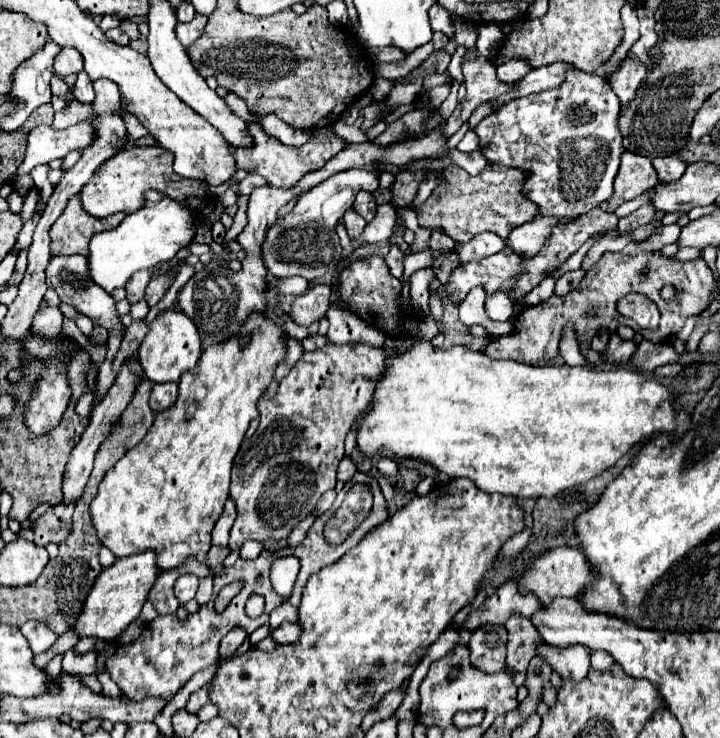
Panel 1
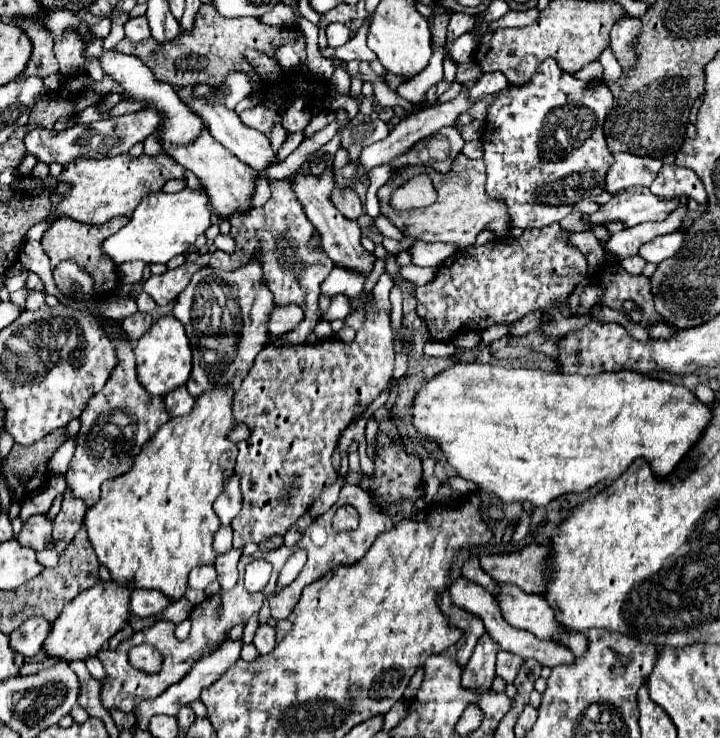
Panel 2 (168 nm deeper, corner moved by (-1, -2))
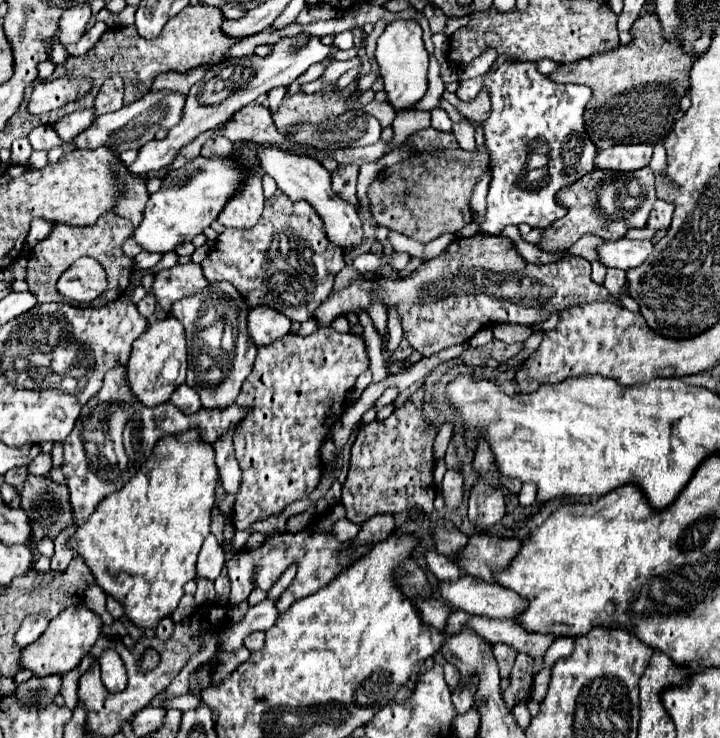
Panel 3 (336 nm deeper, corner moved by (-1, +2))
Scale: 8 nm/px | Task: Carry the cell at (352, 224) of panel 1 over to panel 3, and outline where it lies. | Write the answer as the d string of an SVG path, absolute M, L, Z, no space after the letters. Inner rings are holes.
M338 164L338 168L332 172L332 188L336 194L340 194L346 202L358 204L356 198L356 176L358 166L356 164Z

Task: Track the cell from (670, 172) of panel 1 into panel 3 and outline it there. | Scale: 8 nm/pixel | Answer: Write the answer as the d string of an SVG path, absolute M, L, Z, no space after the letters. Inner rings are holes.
M656 200L654 206L652 206L652 212L650 212L650 218L648 218L648 224L646 228L652 228L652 230L668 230L670 228L670 220L672 220L672 212L674 212L674 206L664 202L664 200Z

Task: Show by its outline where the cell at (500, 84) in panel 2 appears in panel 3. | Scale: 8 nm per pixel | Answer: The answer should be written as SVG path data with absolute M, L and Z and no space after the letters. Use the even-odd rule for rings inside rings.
M478 76L478 78L470 78L470 80L460 80L460 82L458 82L456 96L462 101L469 102L478 96L478 92L482 90L482 86L484 86L482 76Z

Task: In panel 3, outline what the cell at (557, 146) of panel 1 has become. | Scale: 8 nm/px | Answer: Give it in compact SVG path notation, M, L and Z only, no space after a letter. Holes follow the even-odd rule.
M504 62L492 68L484 76L484 86L490 90L492 114L482 124L486 134L486 148L490 150L492 182L486 198L486 214L480 222L480 230L486 234L502 234L508 224L530 224L532 228L546 228L554 220L562 218L566 210L556 204L556 192L580 180L594 168L596 146L584 130L584 108L592 98L592 90L578 84L556 84L548 76L536 70L534 62Z

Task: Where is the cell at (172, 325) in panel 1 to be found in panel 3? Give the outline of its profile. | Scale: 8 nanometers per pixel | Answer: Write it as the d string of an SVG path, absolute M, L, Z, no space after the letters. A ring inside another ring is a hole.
M174 316L158 320L132 346L130 362L126 366L130 390L148 408L154 408L156 404L164 404L170 400L172 392L180 384L184 384L187 367L187 348L182 324Z

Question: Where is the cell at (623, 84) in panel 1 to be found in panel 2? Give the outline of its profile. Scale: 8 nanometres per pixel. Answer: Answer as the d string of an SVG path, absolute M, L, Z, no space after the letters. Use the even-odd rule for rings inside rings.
M622 18L610 32L612 36L612 52L614 56L618 58L620 66L628 72L636 66L638 62L638 56L636 56L636 40L640 36L640 28L642 28L642 22L638 18Z

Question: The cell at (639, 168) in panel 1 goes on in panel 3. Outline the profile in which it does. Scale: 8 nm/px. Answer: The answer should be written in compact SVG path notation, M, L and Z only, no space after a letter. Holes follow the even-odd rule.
M630 144L630 146L612 146L606 150L600 150L596 154L594 164L598 168L610 168L610 170L638 170L648 166L652 156L650 144Z

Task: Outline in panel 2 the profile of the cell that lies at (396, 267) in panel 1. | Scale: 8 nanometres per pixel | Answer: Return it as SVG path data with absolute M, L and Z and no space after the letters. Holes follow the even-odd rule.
M388 270L382 272L372 294L374 302L366 306L366 322L348 344L332 338L316 344L302 344L292 348L276 348L268 344L254 360L244 384L234 394L234 416L248 424L250 438L238 444L236 474L242 490L242 510L232 520L234 548L244 544L260 544L272 536L284 536L286 530L306 514L312 502L338 480L338 470L332 466L332 454L338 448L340 434L354 422L366 406L370 406L388 386L394 370L394 342L390 330L390 300L388 294L394 278Z

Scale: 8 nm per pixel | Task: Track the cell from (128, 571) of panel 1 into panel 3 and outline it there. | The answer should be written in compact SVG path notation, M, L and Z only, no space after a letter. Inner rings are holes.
M86 606L66 608L58 618L50 622L44 636L40 636L40 640L32 642L28 648L22 648L20 664L24 670L30 670L32 676L66 674L80 664L82 656L90 652L92 644L100 638L100 628L102 628L100 618L94 612L90 612Z

